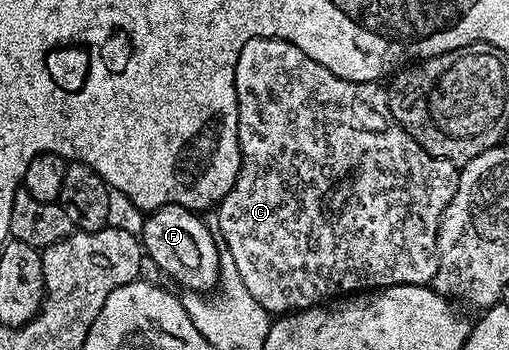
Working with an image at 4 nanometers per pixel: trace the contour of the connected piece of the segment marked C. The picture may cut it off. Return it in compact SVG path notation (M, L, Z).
M256 37L245 44L243 51L239 51L239 63L235 71L235 91L237 92L237 114L239 115L237 134L239 135L239 147L241 148L241 166L237 176L237 185L231 187L231 191L227 191L225 198L216 206L217 225L215 224L215 229L223 242L223 249L230 252L232 258L235 259L235 264L239 269L239 276L243 279L247 291L255 299L255 303L259 303L271 315L284 315L298 309L309 309L312 305L320 305L328 302L330 299L337 299L342 295L352 295L358 291L372 291L386 285L429 285L432 282L433 277L437 273L437 232L441 226L441 217L445 213L447 203L451 203L451 199L455 195L459 169L452 161L432 157L426 149L419 147L419 143L415 143L415 139L411 139L411 135L407 135L407 131L403 131L403 127L397 122L395 115L391 115L388 92L378 82L348 81L331 71L327 71L327 67L315 63L315 59L308 57L299 47L292 45L288 39Z

